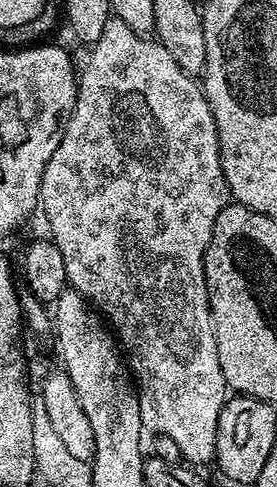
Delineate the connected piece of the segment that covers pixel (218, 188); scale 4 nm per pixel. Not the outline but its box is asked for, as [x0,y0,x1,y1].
[39,17,230,468]

